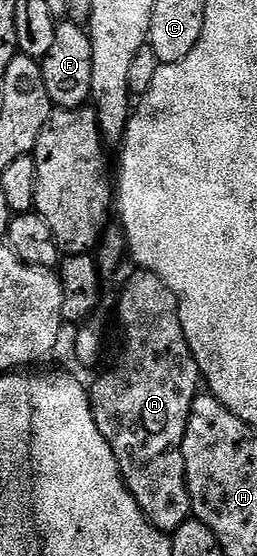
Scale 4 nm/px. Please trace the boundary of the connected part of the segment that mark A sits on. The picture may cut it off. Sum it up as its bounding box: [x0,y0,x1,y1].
[90,267,202,535]

